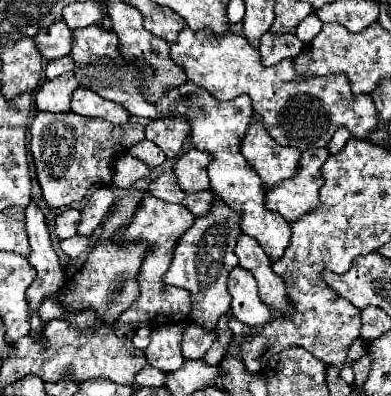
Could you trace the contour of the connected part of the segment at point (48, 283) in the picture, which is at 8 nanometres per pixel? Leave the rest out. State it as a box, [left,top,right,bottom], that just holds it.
[26,203,66,337]

